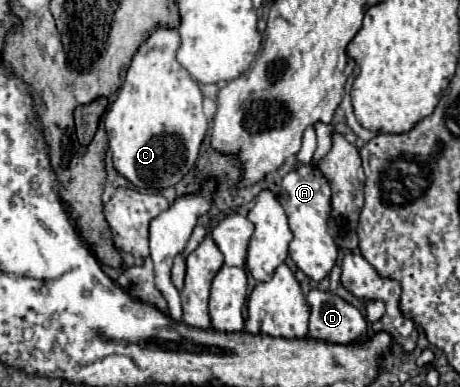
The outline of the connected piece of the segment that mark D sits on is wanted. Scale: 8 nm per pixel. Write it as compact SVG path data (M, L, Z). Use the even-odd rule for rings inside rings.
M310 290L306 302L310 310L310 338L344 346L366 338L366 318L344 298L332 292Z

